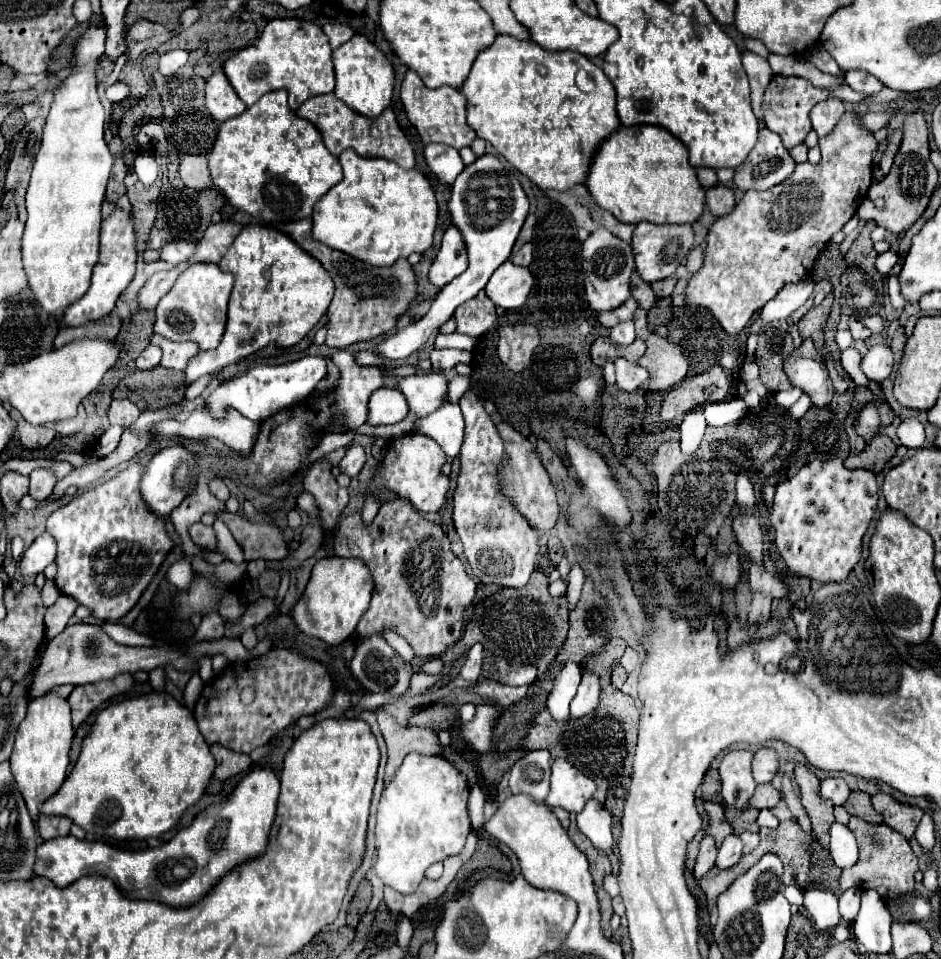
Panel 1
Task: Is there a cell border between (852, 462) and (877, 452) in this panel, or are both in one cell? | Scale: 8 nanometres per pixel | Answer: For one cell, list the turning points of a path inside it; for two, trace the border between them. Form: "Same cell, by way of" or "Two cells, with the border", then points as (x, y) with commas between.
Same cell, by way of (866, 461)

